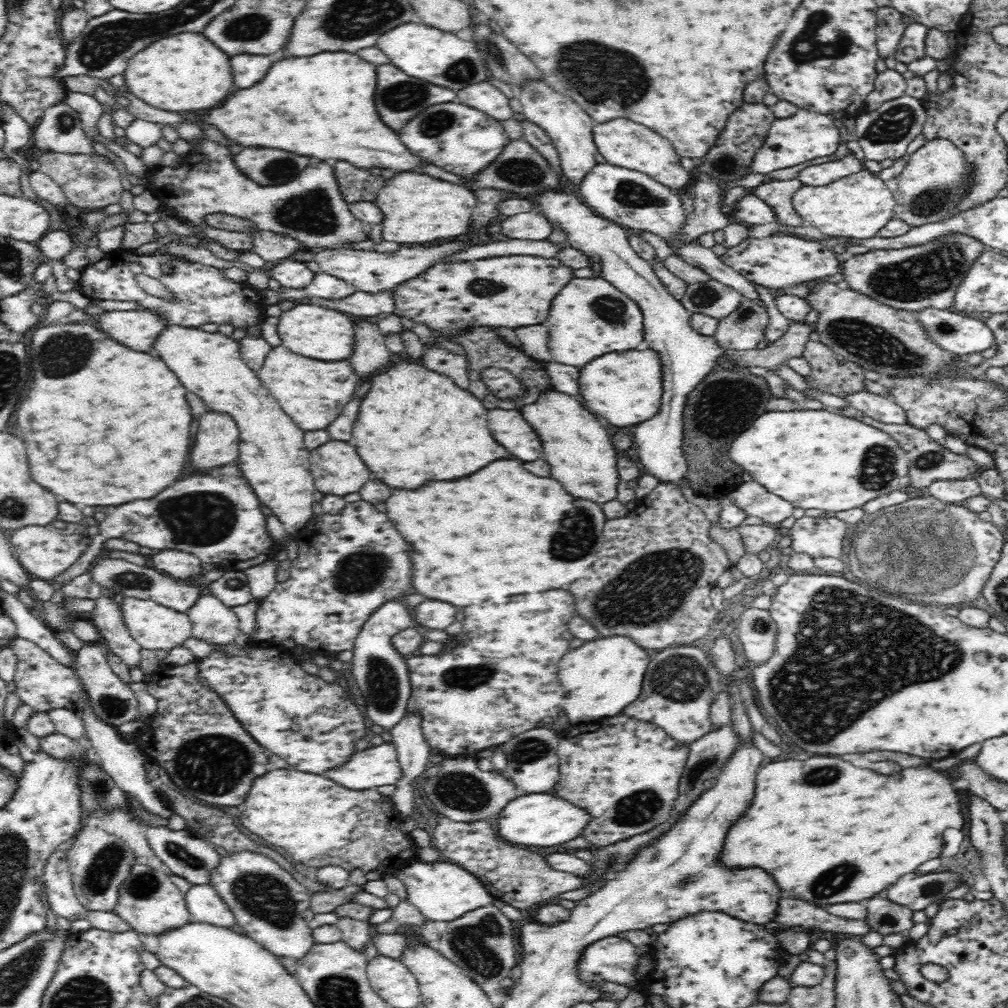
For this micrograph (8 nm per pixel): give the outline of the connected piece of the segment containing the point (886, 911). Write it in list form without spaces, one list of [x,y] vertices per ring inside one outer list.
[[[874,896],[862,901],[866,905],[865,920],[870,926],[869,930],[878,932],[882,936],[887,934],[906,933],[914,926],[911,908],[892,902],[888,898]]]

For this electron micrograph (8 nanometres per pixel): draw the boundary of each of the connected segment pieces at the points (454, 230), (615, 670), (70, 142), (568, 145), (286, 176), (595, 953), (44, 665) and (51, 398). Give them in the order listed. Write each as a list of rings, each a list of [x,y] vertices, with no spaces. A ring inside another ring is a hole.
[[[400,172],[390,178],[386,186],[378,192],[377,207],[384,212],[382,224],[384,241],[398,244],[431,244],[440,238],[460,236],[468,230],[472,210],[476,206],[476,198],[464,186],[456,186],[452,182],[436,180],[418,172]]]
[[[612,635],[600,637],[596,640],[586,641],[578,648],[570,649],[560,660],[560,668],[558,668],[558,678],[561,687],[564,688],[566,694],[574,694],[574,708],[564,708],[564,710],[582,710],[582,712],[566,712],[569,722],[596,722],[602,718],[610,718],[621,714],[628,706],[632,704],[642,692],[642,682],[644,680],[644,672],[651,656],[644,648],[632,642],[628,636]]]
[[[60,101],[44,111],[44,116],[34,126],[34,144],[46,153],[95,154],[90,140],[83,131],[78,111],[66,101]]]
[[[532,79],[531,82],[524,84],[524,88],[521,88],[515,97],[523,106],[524,118],[542,127],[556,147],[564,176],[574,184],[582,183],[597,163],[597,146],[593,139],[593,126],[597,123],[586,114],[585,110],[582,110],[575,100],[556,92],[542,79]]]
[[[244,148],[240,154],[234,156],[234,162],[254,182],[262,186],[276,186],[296,178],[314,160],[308,160],[308,156],[296,156],[294,152],[280,152],[278,148]]]
[[[610,936],[598,940],[588,947],[579,960],[579,977],[588,986],[596,980],[607,980],[614,984],[636,984],[634,976],[640,951],[634,944]]]
[[[16,637],[10,642],[10,648],[18,657],[16,672],[13,678],[15,693],[23,704],[32,706],[35,711],[50,712],[52,709],[76,709],[84,701],[81,680],[72,667],[58,663],[38,644]]]
[[[87,314],[87,318],[86,322],[82,322],[82,324],[70,322],[69,324],[39,327],[32,334],[29,359],[30,364],[32,364],[34,380],[32,380],[28,396],[18,404],[18,412],[16,412],[20,436],[24,440],[26,452],[28,452],[30,474],[40,486],[44,486],[46,490],[54,492],[56,496],[60,496],[62,500],[72,502],[72,504],[106,504],[106,506],[110,504],[110,506],[120,506],[120,504],[126,504],[130,500],[152,498],[158,492],[162,492],[164,488],[168,488],[172,482],[176,482],[176,478],[182,474],[182,468],[188,462],[188,452],[190,452],[190,442],[192,442],[192,436],[190,436],[192,412],[190,412],[190,406],[188,406],[188,402],[184,398],[186,396],[184,386],[180,384],[180,380],[176,380],[176,376],[172,376],[172,372],[168,372],[168,366],[158,356],[150,356],[146,352],[130,352],[126,347],[120,348],[120,343],[106,338],[105,335],[98,331],[97,324],[93,323],[93,318],[90,315]]]

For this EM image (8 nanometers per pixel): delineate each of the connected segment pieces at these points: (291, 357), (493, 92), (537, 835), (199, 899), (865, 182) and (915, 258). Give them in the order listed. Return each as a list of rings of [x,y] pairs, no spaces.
[[[283,345],[272,347],[256,372],[260,383],[280,403],[288,415],[303,431],[320,431],[342,414],[344,406],[352,400],[356,386],[363,382],[356,374],[350,360],[324,362],[296,355]]]
[[[488,82],[470,85],[458,92],[458,102],[468,104],[476,110],[482,110],[496,120],[513,118],[515,112],[512,112],[508,100],[509,98],[506,95]]]
[[[532,793],[532,796],[518,796],[512,800],[512,804],[503,810],[496,820],[498,833],[502,839],[514,844],[526,844],[526,846],[558,846],[583,836],[588,823],[593,816],[588,810],[580,806],[572,806],[564,797],[551,793]]]
[[[192,885],[185,893],[185,903],[190,923],[208,923],[228,928],[237,923],[228,905],[211,885]]]
[[[863,168],[824,186],[802,185],[793,194],[792,204],[806,224],[818,228],[826,236],[865,239],[878,236],[877,232],[894,218],[896,201],[886,181]]]
[[[946,235],[905,249],[872,249],[853,255],[841,263],[841,274],[850,289],[892,308],[915,312],[924,308],[947,309],[953,306],[958,285],[983,250],[980,241],[968,235]]]

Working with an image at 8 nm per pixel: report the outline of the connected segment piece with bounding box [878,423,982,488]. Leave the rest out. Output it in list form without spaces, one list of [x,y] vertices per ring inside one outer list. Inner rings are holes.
[[[880,424],[878,426],[880,430],[887,432],[890,436],[893,436],[900,448],[907,452],[909,459],[909,473],[910,485],[914,488],[924,488],[929,484],[932,484],[935,480],[950,480],[950,479],[964,479],[970,474],[976,474],[982,469],[975,464],[966,453],[956,454],[950,451],[948,448],[941,446],[938,441],[933,440],[924,429],[913,427],[911,424]]]

